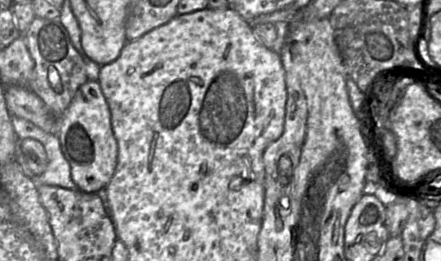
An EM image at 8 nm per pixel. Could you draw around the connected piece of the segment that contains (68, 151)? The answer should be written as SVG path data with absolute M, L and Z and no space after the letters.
M87 80L60 115L59 141L77 188L90 193L106 188L116 169L118 144L112 130L110 109L98 81Z

